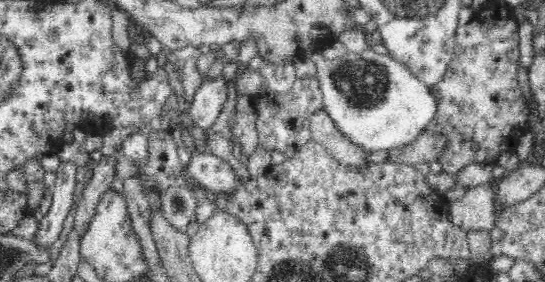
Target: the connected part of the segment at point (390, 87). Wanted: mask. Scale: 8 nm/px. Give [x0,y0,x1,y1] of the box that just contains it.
[303,47,438,152]

